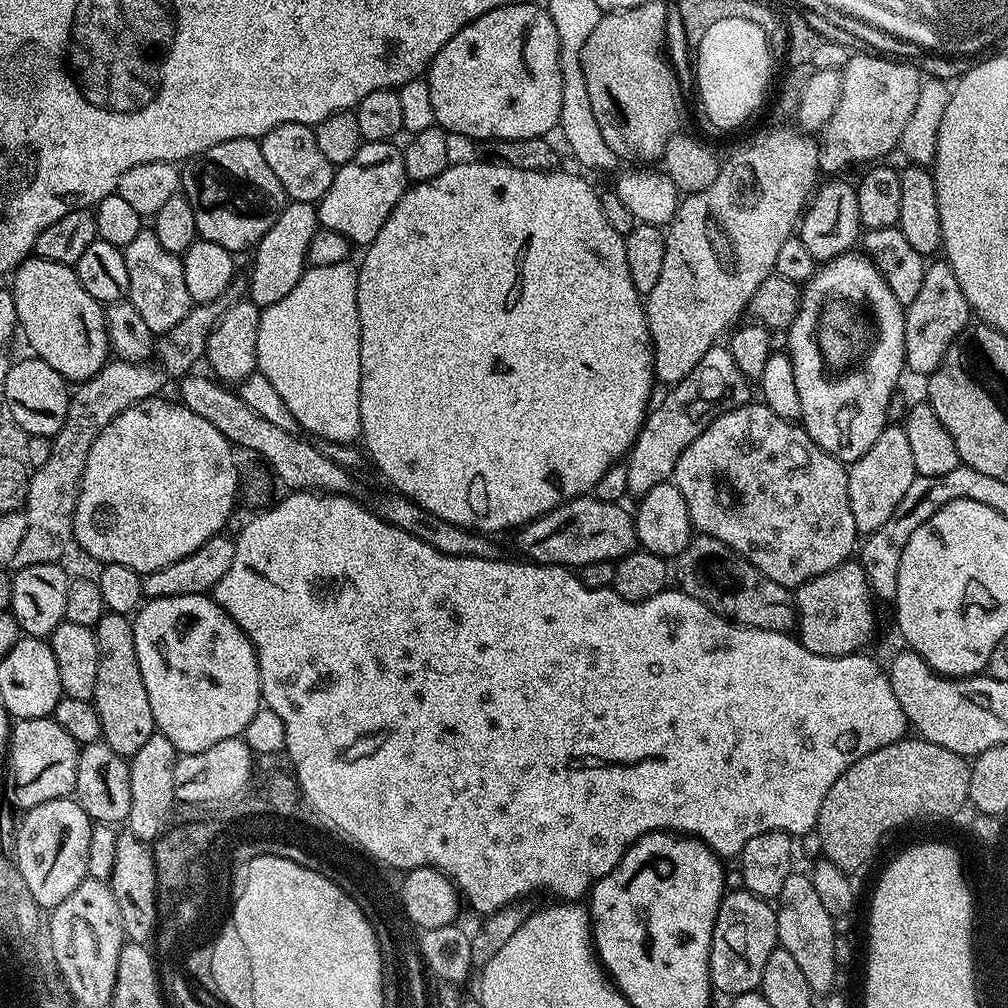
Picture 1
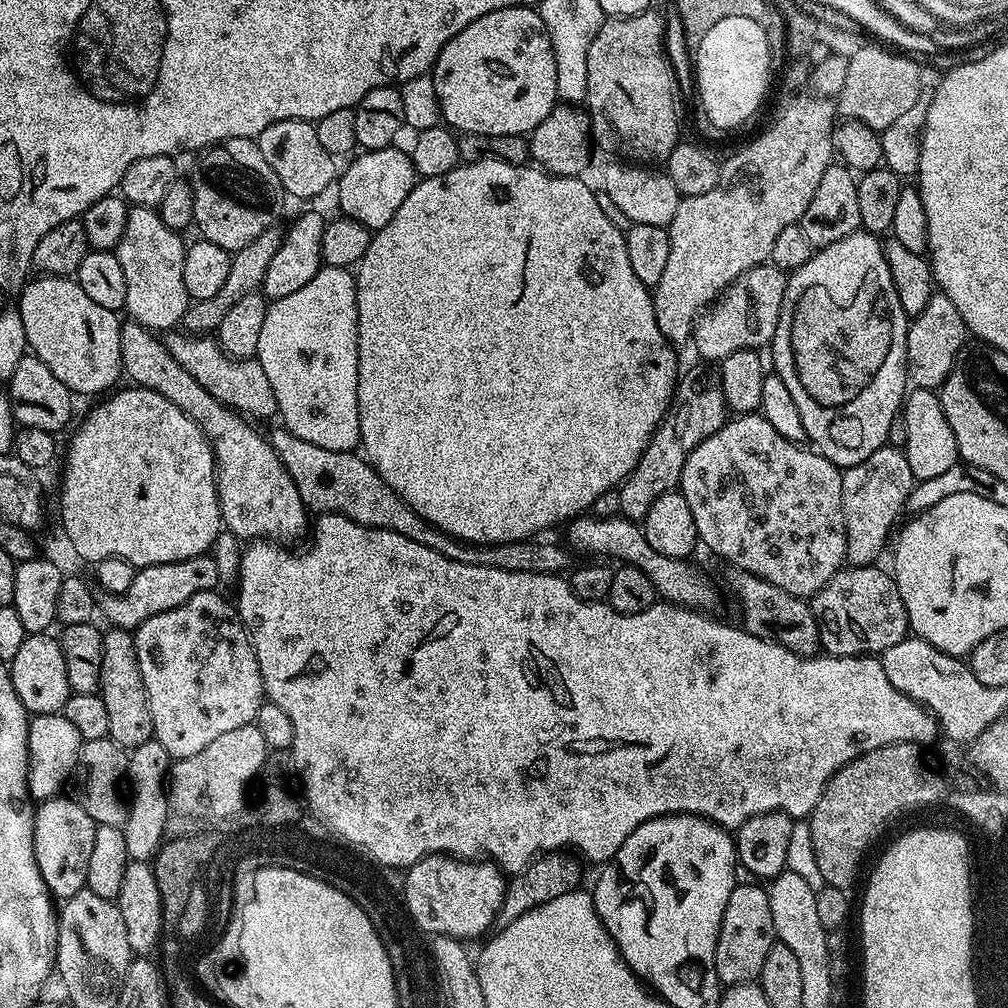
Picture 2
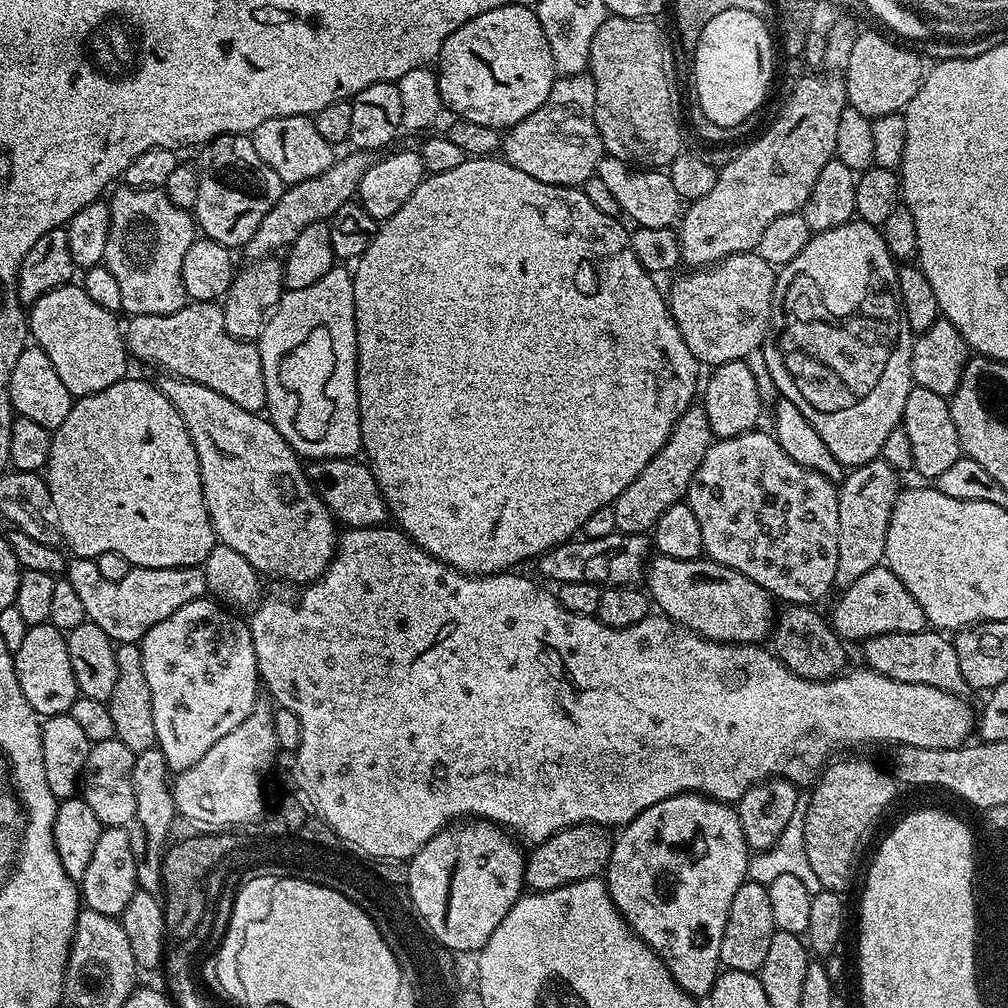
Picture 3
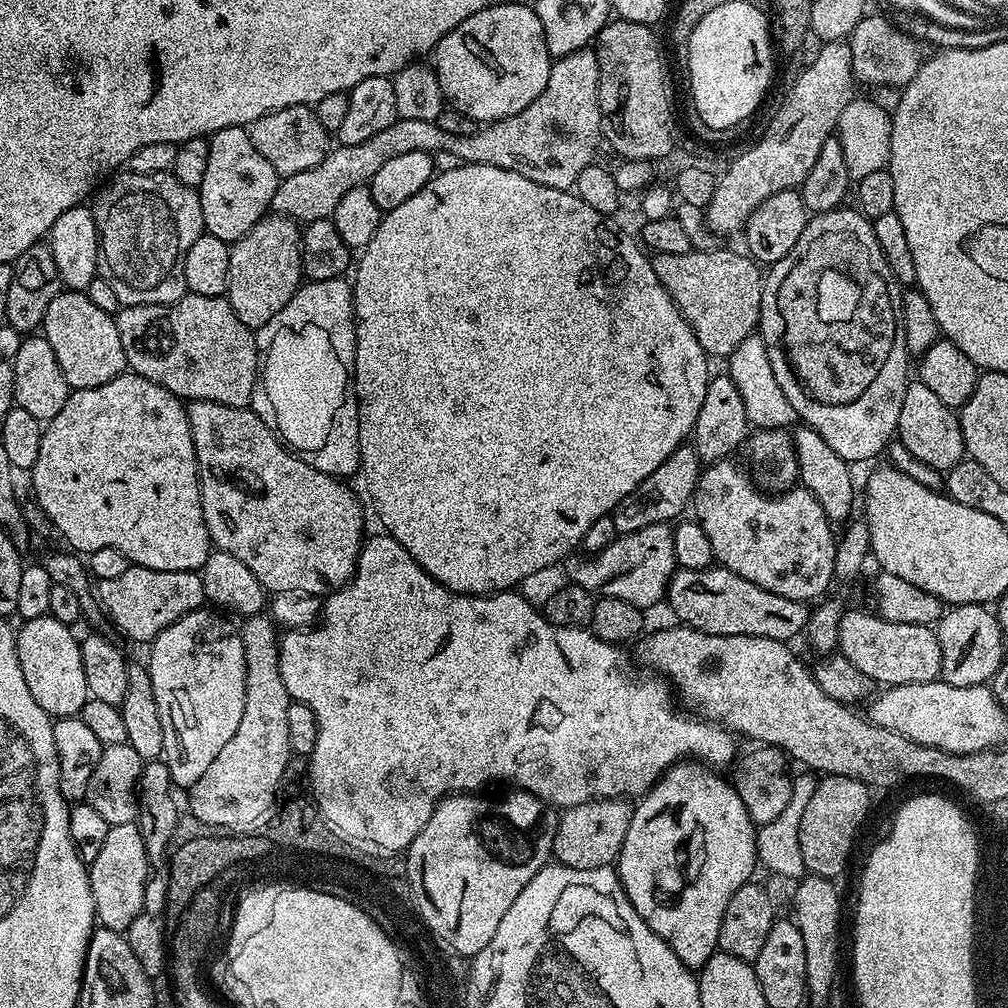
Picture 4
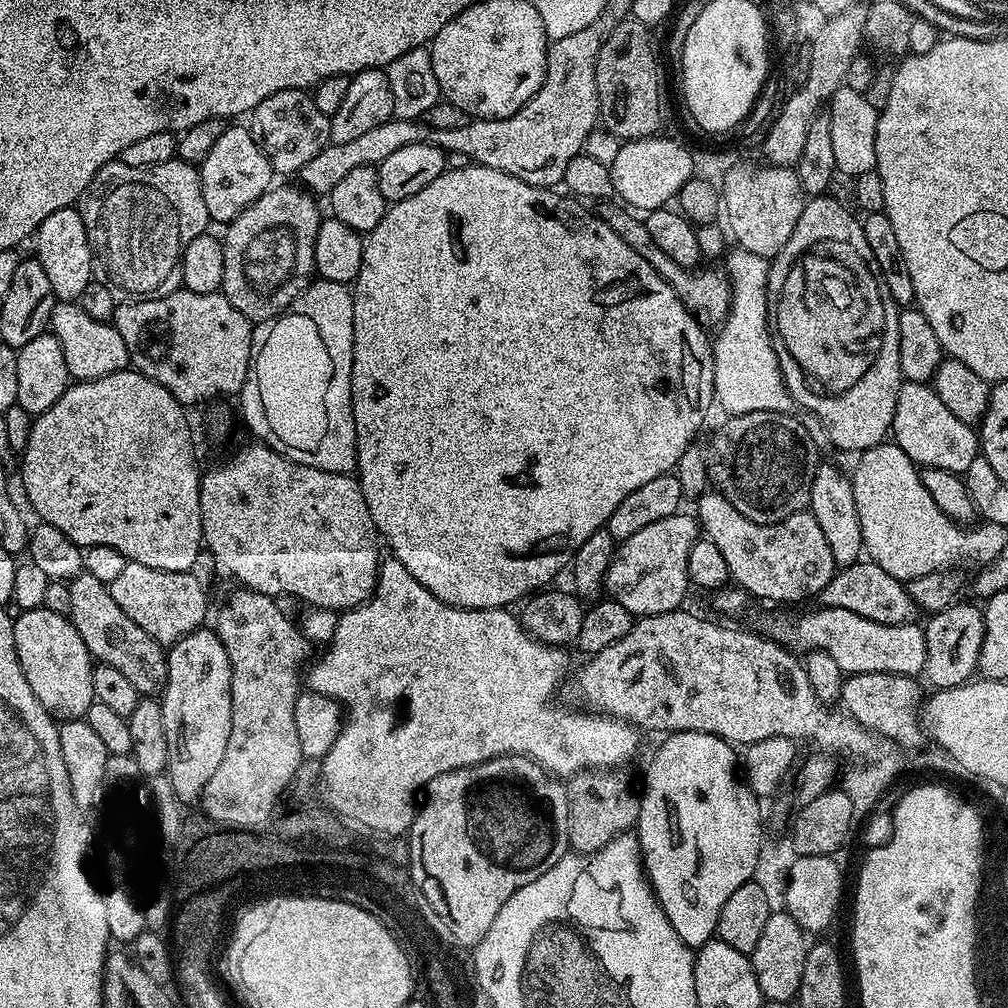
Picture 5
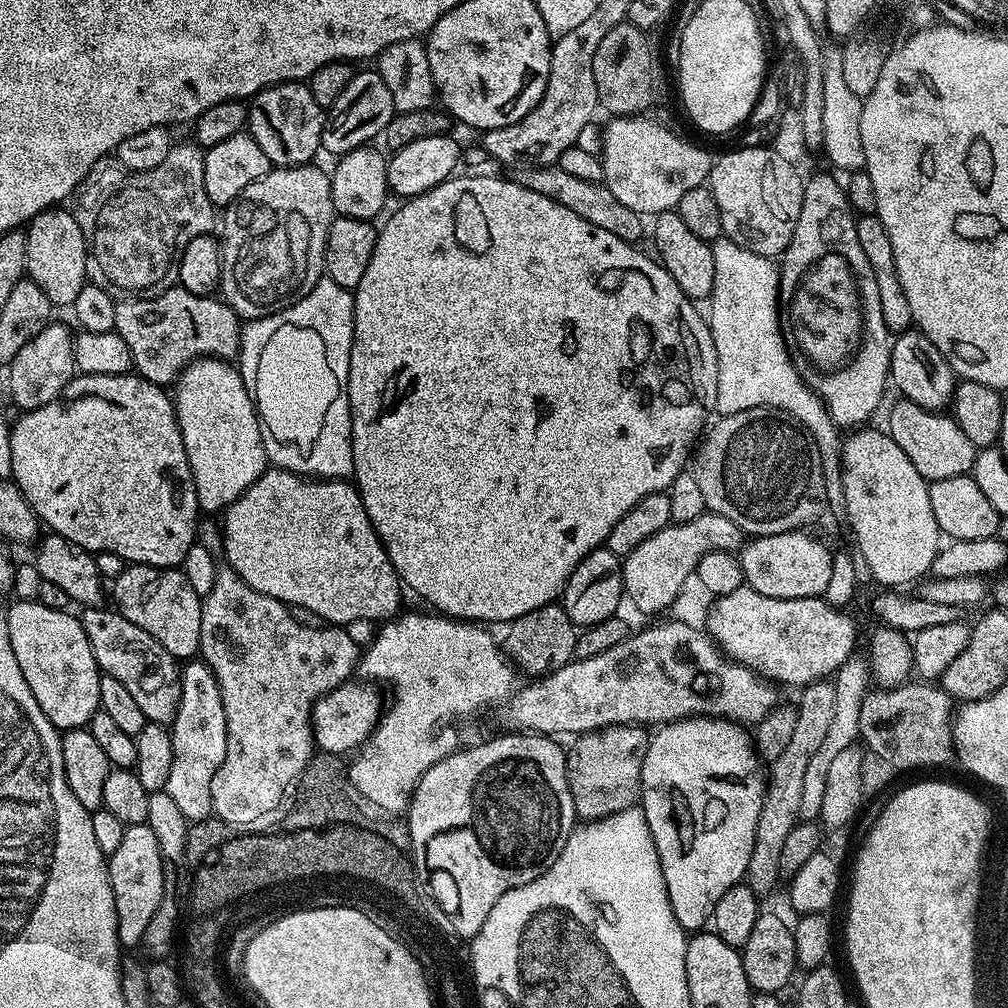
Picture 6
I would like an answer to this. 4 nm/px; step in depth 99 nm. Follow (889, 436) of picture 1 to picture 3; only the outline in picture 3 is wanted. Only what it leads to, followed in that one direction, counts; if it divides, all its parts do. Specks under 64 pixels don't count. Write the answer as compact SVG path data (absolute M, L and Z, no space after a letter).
M875 459L857 464L838 484L838 570L834 570L835 587L849 588L866 570L884 564L886 530L894 502L902 491L901 473L895 472L885 460Z

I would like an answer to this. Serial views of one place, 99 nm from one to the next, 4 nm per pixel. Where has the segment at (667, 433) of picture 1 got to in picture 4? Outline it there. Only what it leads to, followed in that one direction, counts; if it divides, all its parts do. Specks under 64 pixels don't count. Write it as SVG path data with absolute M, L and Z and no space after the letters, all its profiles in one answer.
M688 442L681 444L674 454L670 454L670 458L666 458L666 462L662 462L662 466L658 466L658 470L654 470L654 474L642 478L642 482L638 482L638 486L634 486L634 490L630 490L630 494L626 494L626 498L622 498L622 502L612 509L610 514L617 533L642 530L642 526L667 524L683 517L684 507L687 509L691 505L696 494L701 471L702 462L695 447Z

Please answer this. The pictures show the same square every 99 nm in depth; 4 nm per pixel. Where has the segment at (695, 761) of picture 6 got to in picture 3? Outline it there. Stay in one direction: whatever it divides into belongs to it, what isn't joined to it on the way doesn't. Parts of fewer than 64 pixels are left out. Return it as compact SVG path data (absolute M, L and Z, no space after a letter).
M680 792L642 810L638 818L623 825L619 832L606 869L608 893L614 906L638 939L664 961L674 982L678 982L686 994L707 997L722 968L722 930L730 902L734 902L734 894L738 894L738 886L744 884L748 874L750 849L735 807L698 792Z

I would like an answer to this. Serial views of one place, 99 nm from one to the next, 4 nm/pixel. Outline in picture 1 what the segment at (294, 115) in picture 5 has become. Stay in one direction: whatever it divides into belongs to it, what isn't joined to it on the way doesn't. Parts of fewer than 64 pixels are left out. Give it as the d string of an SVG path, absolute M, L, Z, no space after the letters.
M283 124L259 137L262 158L274 170L289 201L319 202L330 190L334 166L318 150L315 131L306 124Z

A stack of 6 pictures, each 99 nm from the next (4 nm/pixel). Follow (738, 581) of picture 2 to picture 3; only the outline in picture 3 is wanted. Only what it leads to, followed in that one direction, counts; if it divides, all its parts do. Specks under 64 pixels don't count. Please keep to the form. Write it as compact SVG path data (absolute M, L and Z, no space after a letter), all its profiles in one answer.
M806 604L787 605L775 621L770 648L794 674L807 680L832 680L849 667L848 656L844 653L846 644L831 623L825 617L823 620L816 610L815 607Z

